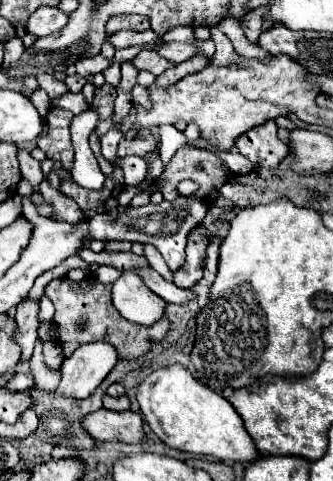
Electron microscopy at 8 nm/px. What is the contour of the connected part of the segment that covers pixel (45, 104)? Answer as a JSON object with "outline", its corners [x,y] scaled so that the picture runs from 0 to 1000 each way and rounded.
{"outline":[[[111,183],[111,187],[99,191],[99,200],[93,200],[93,212],[99,212],[99,216],[105,216],[105,225],[117,229],[117,237],[135,245],[135,241],[141,241],[141,233],[147,233],[147,225],[153,225],[147,200],[141,200],[123,183]]]}

